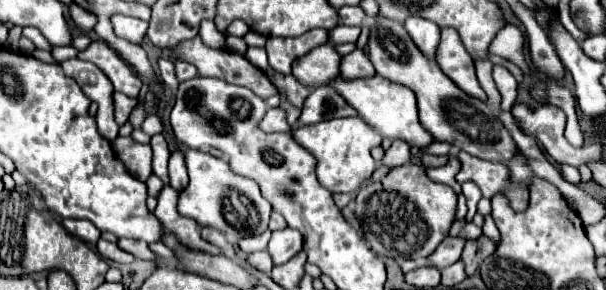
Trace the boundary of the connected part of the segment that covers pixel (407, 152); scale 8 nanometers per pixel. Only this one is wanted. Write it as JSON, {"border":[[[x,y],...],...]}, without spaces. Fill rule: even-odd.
{"border":[[[399,138],[387,150],[387,154],[385,154],[385,158],[383,158],[381,164],[385,164],[385,166],[403,166],[407,162],[411,162],[411,146],[405,140]]]}

